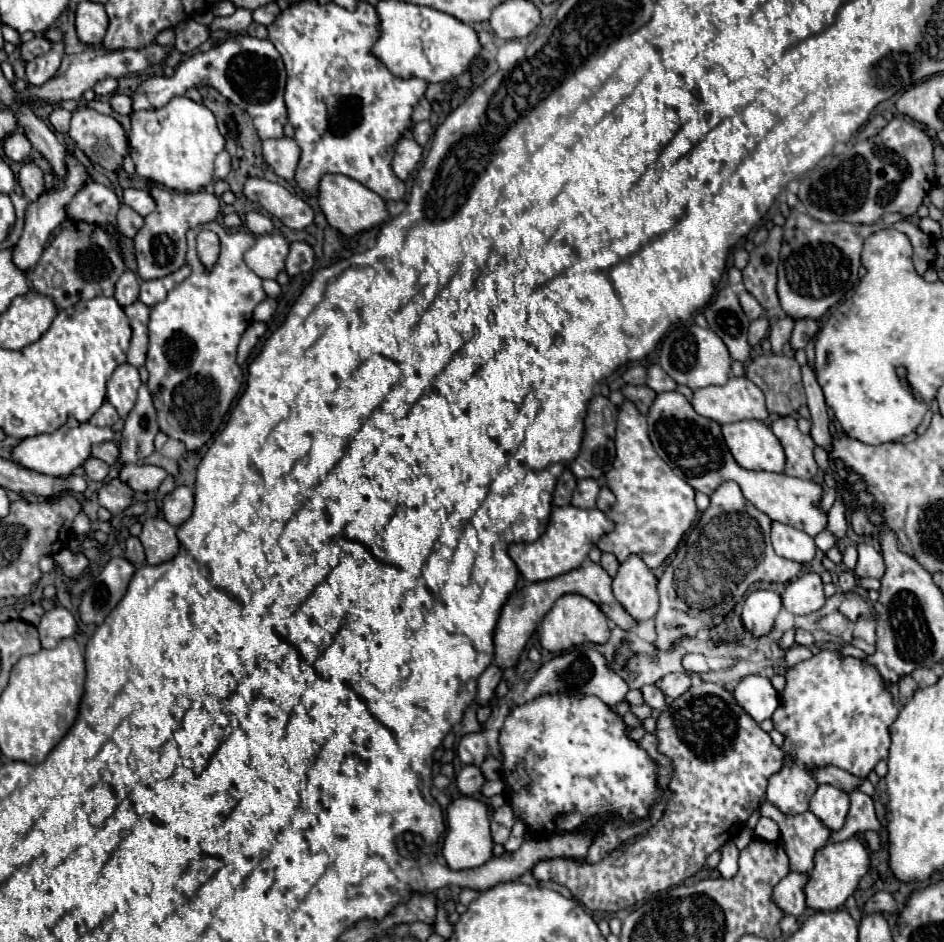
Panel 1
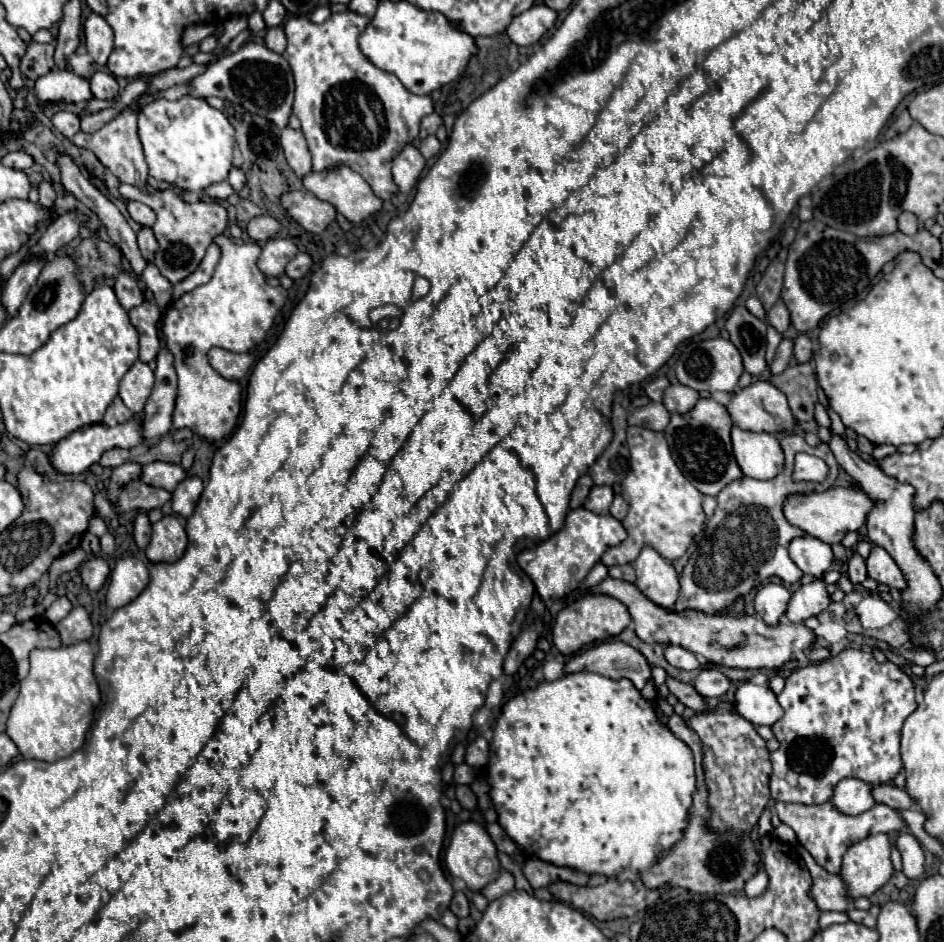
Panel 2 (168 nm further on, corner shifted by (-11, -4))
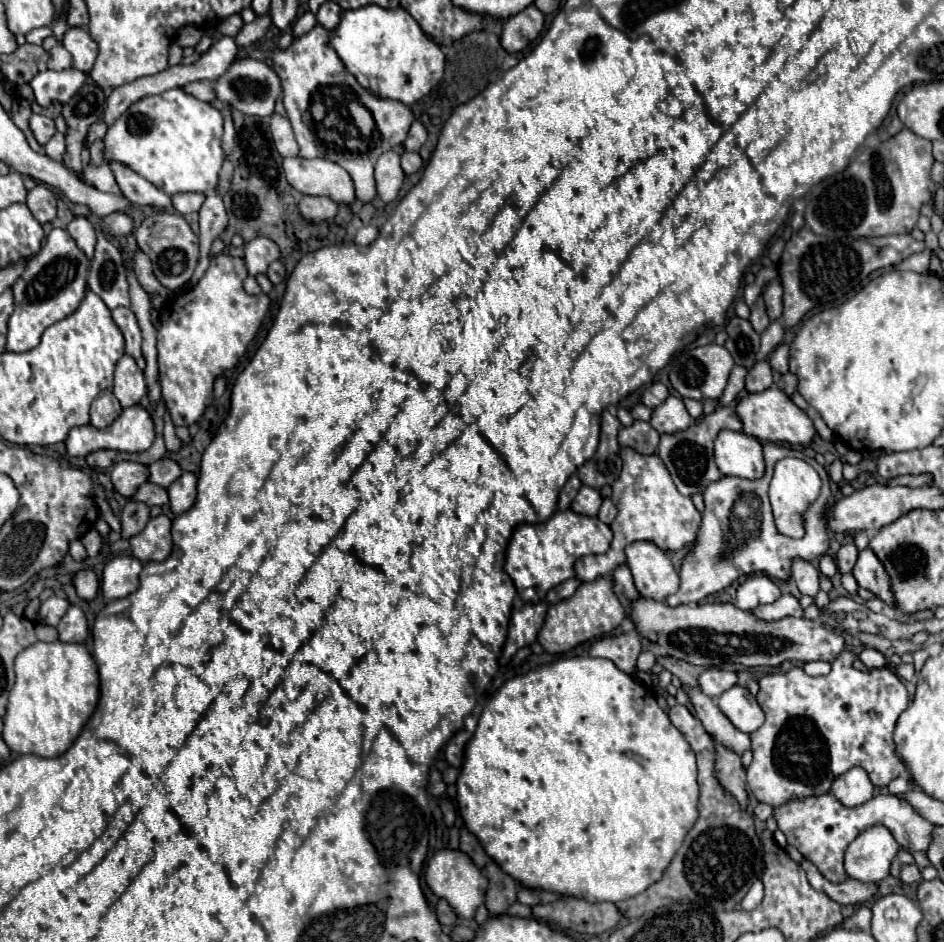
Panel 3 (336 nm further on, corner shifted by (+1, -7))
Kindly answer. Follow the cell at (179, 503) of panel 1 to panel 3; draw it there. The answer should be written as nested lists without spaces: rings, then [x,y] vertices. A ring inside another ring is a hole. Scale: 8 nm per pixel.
[[[182,473],[180,479],[176,479],[168,487],[168,495],[170,495],[170,509],[174,515],[188,511],[196,501],[196,475]]]

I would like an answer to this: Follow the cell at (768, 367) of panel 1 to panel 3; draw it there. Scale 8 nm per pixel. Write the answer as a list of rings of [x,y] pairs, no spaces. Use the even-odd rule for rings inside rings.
[[[784,373],[782,379],[780,379],[776,385],[778,385],[780,391],[784,391],[784,393],[792,399],[792,395],[794,395],[794,391],[796,391],[796,387],[798,387],[798,377],[796,377],[794,373]]]

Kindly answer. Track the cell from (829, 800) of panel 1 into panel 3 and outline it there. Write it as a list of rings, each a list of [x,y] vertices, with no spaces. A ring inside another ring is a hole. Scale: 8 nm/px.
[[[854,767],[840,775],[834,783],[830,793],[844,805],[844,807],[858,807],[864,805],[874,797],[874,785],[870,783],[864,769]]]

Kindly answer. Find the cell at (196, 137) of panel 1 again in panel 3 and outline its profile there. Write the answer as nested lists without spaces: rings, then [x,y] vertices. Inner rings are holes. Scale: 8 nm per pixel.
[[[182,89],[144,97],[108,129],[104,137],[106,159],[120,161],[148,179],[166,195],[182,191],[212,193],[222,169],[224,153],[220,147],[222,113],[210,103],[202,103]]]

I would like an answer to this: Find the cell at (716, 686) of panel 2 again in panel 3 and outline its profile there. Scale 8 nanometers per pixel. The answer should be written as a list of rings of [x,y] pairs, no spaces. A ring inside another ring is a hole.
[[[706,669],[706,671],[698,677],[698,685],[700,685],[700,689],[702,689],[708,697],[718,697],[718,695],[722,695],[726,689],[730,689],[732,685],[736,685],[736,673],[732,673],[732,671],[722,671],[722,669]]]

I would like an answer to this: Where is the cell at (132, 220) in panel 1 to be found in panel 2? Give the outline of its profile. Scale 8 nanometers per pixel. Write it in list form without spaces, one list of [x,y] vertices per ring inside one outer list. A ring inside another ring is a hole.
[[[142,228],[138,232],[138,246],[142,250],[142,256],[148,260],[148,262],[154,262],[154,256],[156,256],[156,248],[158,248],[158,242],[152,234],[150,228]]]

